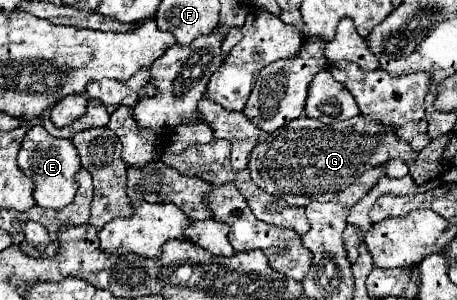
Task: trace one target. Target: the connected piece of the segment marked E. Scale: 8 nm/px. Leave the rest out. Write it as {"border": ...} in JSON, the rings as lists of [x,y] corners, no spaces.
{"border":[[[33,126],[27,136],[23,138],[21,152],[17,156],[19,168],[35,182],[35,192],[33,198],[39,206],[45,208],[63,208],[71,204],[77,192],[77,182],[75,182],[75,172],[79,170],[79,154],[71,140],[65,138],[55,138],[51,136],[43,126]]]}

